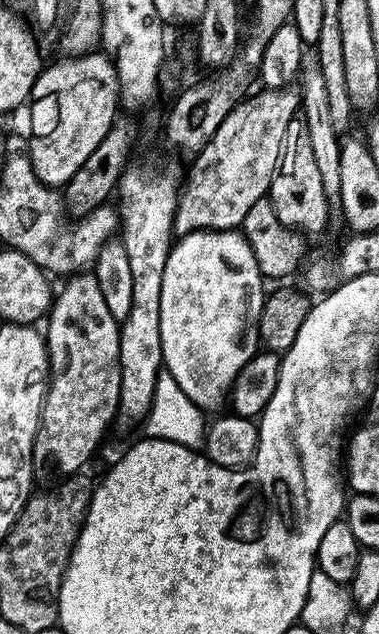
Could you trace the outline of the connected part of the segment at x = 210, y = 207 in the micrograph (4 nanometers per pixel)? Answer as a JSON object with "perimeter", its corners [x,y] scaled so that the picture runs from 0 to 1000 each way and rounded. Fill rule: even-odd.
{"perimeter":[[[770,136],[689,140],[678,151],[628,162],[588,197],[567,203],[557,222],[507,252],[499,284],[485,284],[467,309],[456,350],[470,372],[507,364],[609,364],[633,360],[652,330],[702,312],[741,254],[757,197],[786,180],[794,151]]]}

